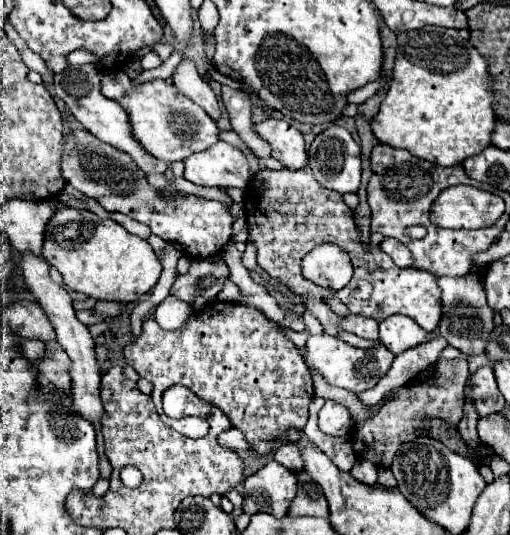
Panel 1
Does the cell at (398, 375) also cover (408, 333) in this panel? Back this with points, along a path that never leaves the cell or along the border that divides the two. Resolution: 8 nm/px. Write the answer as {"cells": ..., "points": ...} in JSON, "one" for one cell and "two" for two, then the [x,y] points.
{"cells":"two","points":[[395,355],[401,354],[405,351],[410,351],[411,349],[421,346],[422,344],[428,343],[429,341],[432,341],[438,334]]}

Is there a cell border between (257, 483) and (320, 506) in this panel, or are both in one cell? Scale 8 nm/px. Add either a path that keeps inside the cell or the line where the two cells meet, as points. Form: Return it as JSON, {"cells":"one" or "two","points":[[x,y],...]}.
{"cells":"two","points":[[288,515],[290,506],[292,505],[292,502],[294,501],[294,498],[297,494],[297,478],[295,473]]}

